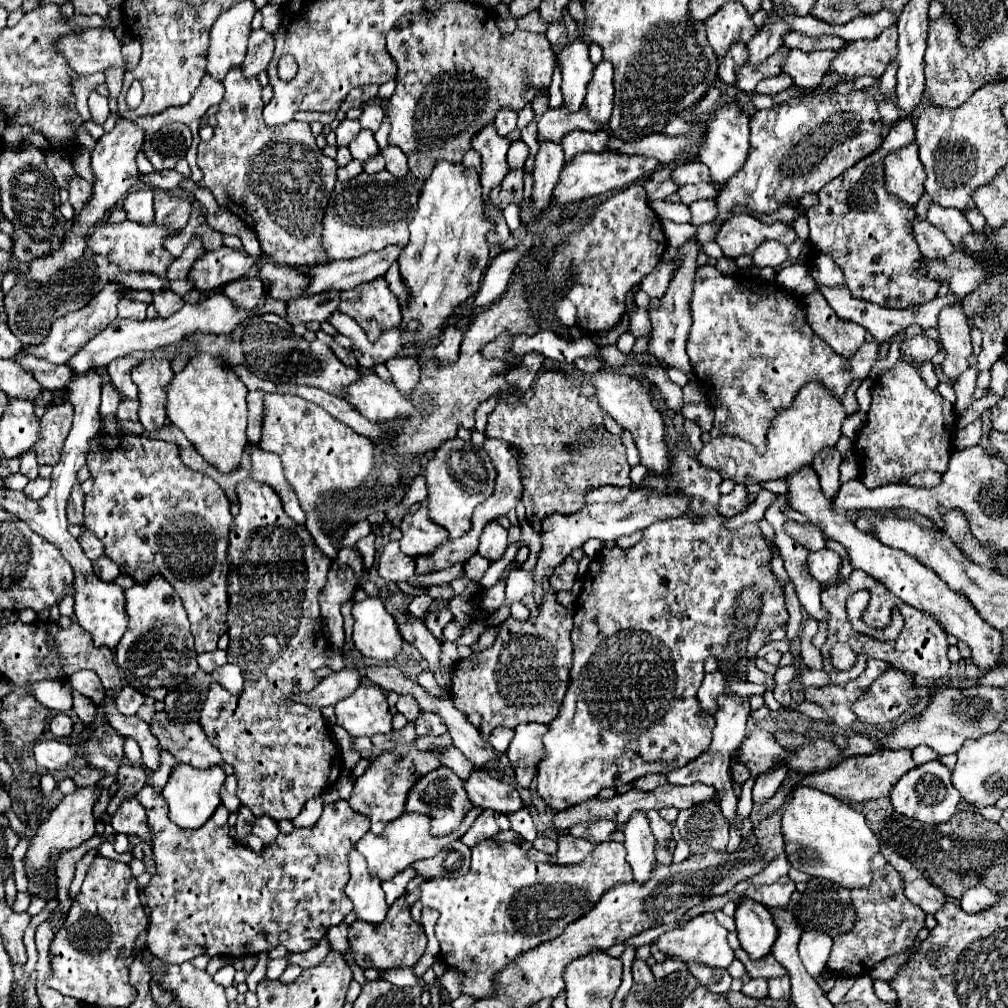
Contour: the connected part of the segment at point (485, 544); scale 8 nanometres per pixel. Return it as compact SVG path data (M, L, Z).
M489 522L481 534L477 554L495 562L507 550L507 530L499 522Z

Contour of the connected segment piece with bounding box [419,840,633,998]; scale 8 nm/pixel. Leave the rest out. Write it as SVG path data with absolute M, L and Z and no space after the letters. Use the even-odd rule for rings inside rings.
M483 840L473 848L471 868L465 876L459 878L437 878L423 882L421 902L423 906L435 908L439 912L439 920L435 926L435 936L441 944L441 960L461 972L461 994L473 998L487 998L493 994L493 974L503 970L509 960L515 960L521 952L527 952L547 940L561 936L567 924L585 916L597 900L607 892L607 888L615 888L617 884L633 882L633 872L629 862L625 860L625 848L619 842L603 842L595 846L593 854L577 866L551 866L541 862L527 860L527 854L515 842L495 844L493 840Z

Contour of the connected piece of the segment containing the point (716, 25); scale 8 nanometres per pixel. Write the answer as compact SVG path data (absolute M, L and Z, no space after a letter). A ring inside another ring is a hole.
M737 2L723 4L709 20L705 20L705 26L709 44L713 46L719 60L723 60L725 52L733 42L749 42L757 32L751 16Z

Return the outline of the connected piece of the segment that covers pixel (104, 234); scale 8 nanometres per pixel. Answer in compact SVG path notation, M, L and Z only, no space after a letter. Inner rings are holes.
M101 222L95 226L95 232L89 236L87 244L95 254L107 256L111 262L117 262L123 270L129 272L151 272L157 274L159 278L165 278L167 266L175 260L165 248L163 248L163 238L171 236L171 232L159 224L149 224L141 226L137 222L121 222L121 224L107 224Z

